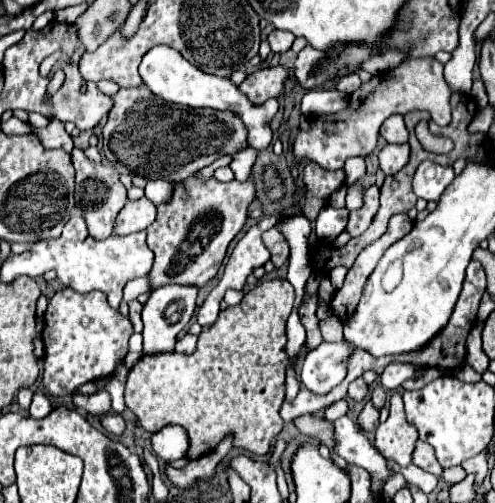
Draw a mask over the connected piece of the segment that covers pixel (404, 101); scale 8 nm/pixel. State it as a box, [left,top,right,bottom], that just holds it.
[291,57,452,178]

